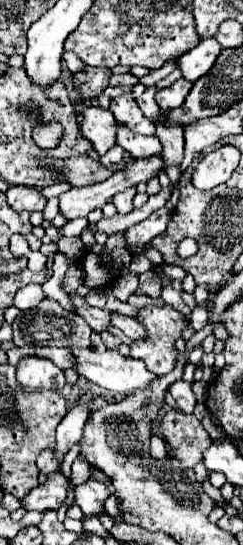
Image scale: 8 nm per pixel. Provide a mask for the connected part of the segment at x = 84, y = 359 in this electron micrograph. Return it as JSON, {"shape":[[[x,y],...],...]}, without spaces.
{"shape":[[[70,348],[74,358],[74,370],[98,384],[100,388],[132,394],[134,390],[144,390],[156,378],[148,372],[142,360],[126,358],[116,350],[96,352],[94,348]]]}

